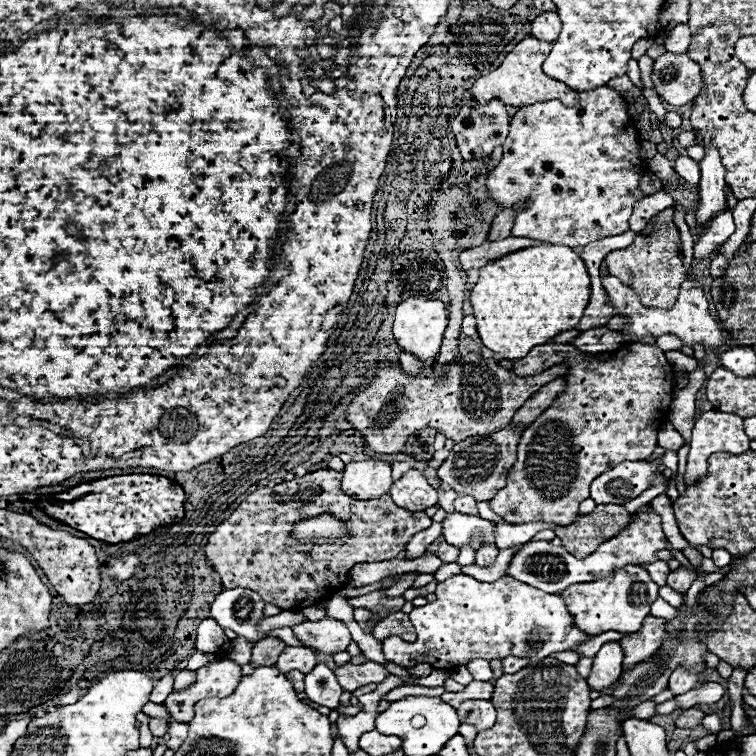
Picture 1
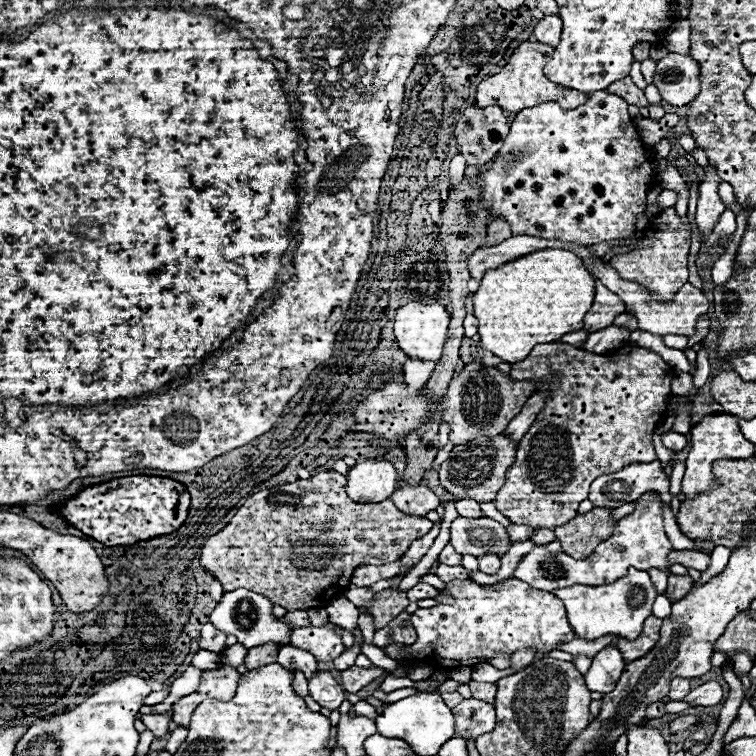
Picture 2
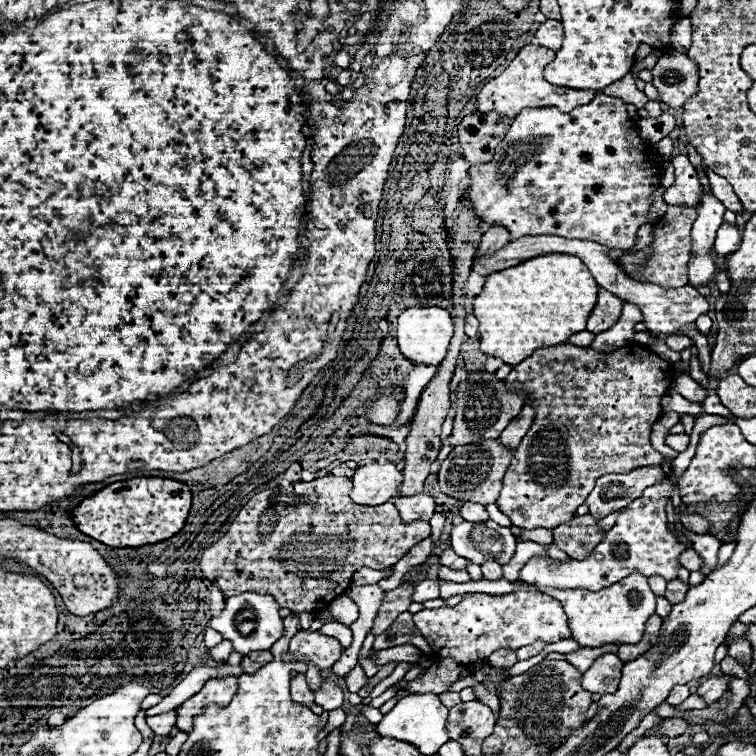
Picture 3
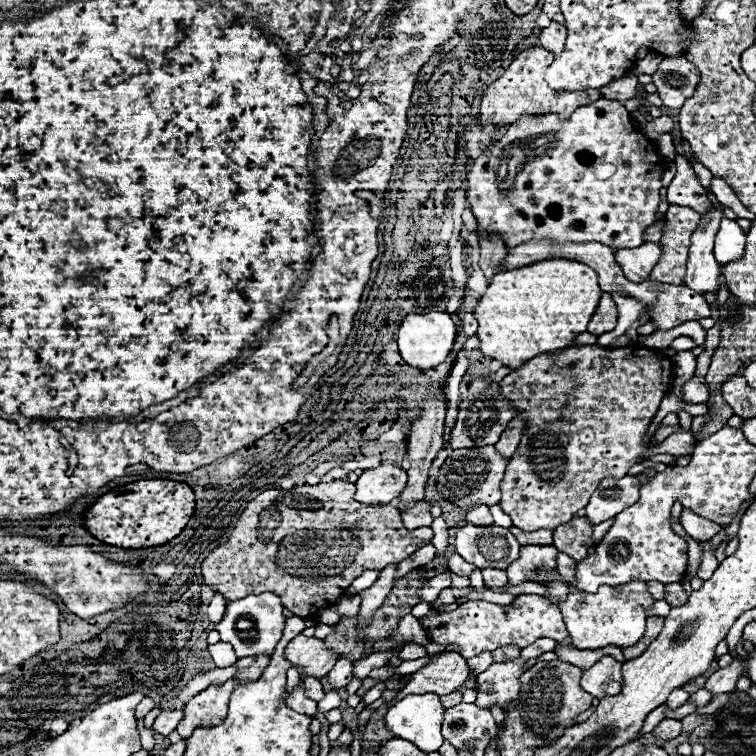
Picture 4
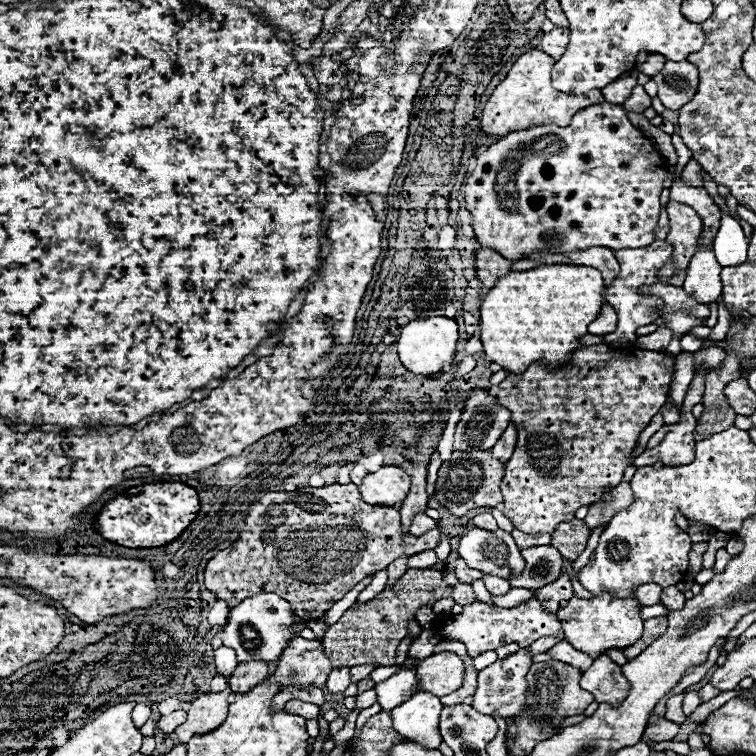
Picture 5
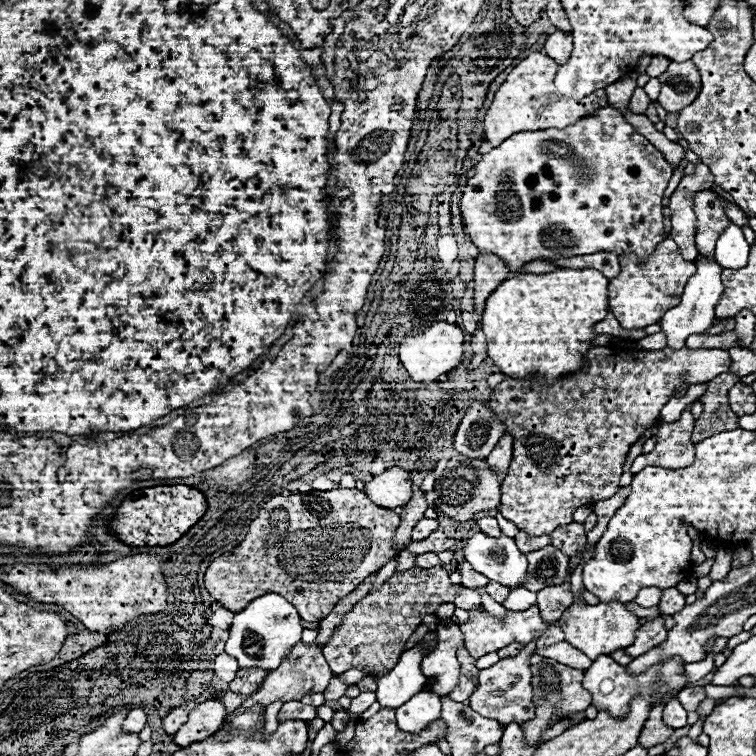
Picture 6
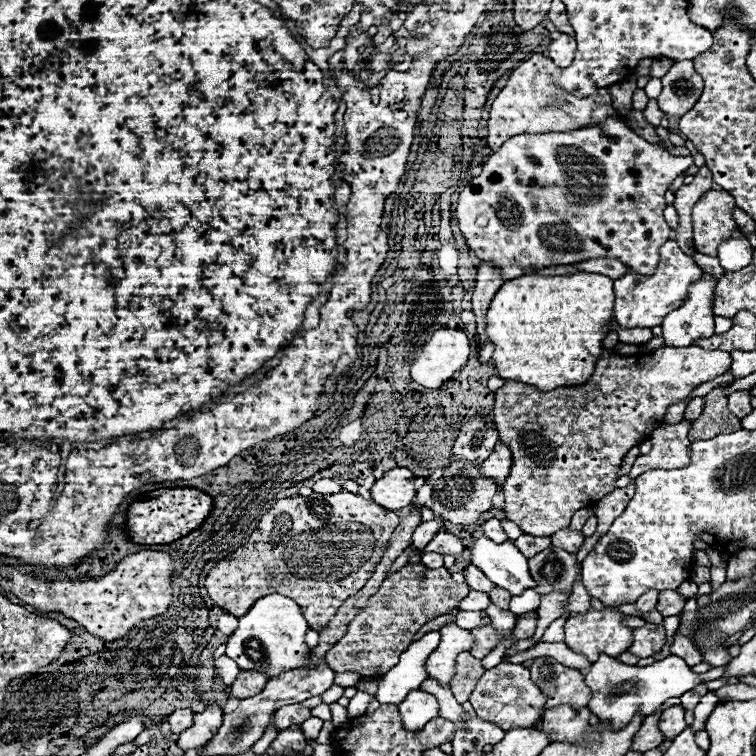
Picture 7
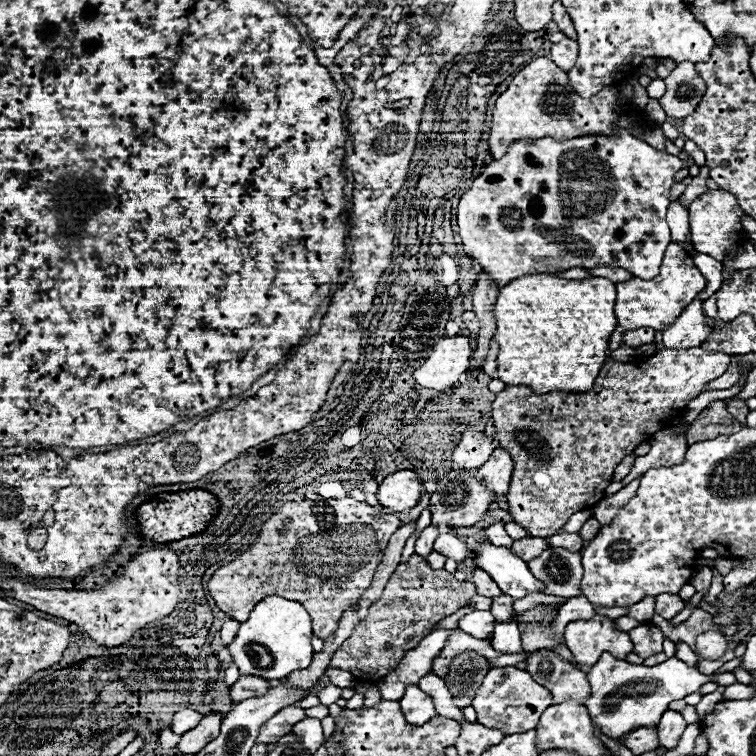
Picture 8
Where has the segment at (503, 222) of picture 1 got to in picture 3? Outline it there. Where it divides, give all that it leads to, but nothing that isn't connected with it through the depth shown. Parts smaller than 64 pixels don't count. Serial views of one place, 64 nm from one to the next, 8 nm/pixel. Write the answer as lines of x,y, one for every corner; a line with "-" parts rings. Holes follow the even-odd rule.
492,226
486,234
482,234
480,252
482,252
482,256
484,254
492,254
492,252
504,248
504,244
508,244
508,242
510,242
508,230
506,228
500,228
500,226

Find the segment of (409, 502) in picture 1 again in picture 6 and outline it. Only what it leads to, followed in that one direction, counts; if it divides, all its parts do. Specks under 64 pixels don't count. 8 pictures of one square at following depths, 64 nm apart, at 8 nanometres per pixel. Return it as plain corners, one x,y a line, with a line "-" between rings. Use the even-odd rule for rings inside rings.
422,518
416,526
414,526
414,530
412,530
412,540
424,540
424,538
428,538
434,530
438,530
438,520
430,520
430,518

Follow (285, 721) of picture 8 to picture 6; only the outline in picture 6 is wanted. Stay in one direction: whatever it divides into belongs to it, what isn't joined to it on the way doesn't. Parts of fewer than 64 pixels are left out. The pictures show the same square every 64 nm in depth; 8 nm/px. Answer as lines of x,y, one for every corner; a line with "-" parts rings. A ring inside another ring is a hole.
286,702
280,712
278,712
278,720
284,722
284,720
312,720
316,718
316,708
314,706
304,706
302,702

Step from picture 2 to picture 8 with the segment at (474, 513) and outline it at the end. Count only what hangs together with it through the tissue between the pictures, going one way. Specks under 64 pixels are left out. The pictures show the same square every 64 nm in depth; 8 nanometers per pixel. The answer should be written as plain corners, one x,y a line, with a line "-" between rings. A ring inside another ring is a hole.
502,522
488,526
488,528
486,528
486,534
488,534
488,540
490,540
494,546
510,548
512,542
514,542
514,540
508,536
508,532
504,530
504,524
502,524

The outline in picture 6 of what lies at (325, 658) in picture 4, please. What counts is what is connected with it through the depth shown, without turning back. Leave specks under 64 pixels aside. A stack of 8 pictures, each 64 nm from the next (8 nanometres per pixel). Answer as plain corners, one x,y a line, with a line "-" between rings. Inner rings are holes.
300,642
300,644
296,644
296,646
292,648
292,652
288,654
288,658
284,660
284,664
280,664
280,668
272,670
272,672
266,676
266,680
262,682
260,690
258,690
256,694
252,694
250,698
246,698
246,700
242,702
242,706
240,706
238,710
234,710
230,716
234,718
234,716
246,712
248,708
252,708
252,706
256,706
256,704
260,704
260,706
266,710
266,708
268,708
272,702
276,702
276,700
294,702
294,700
302,700
302,698
308,696
308,694
324,692
324,690
328,688
328,684
330,684
330,678
332,678
332,670
328,668
328,662
324,660
320,648
318,648
316,644
304,644
304,642

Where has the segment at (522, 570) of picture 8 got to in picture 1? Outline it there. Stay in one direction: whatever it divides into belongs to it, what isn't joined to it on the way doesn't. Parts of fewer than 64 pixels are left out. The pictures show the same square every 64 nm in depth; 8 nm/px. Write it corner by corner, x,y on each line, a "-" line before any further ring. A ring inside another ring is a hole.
454,512
454,514
444,518
442,528
444,528
446,542
456,546
456,548
470,546
470,548
478,550
484,544
496,544
494,522
478,518
478,516

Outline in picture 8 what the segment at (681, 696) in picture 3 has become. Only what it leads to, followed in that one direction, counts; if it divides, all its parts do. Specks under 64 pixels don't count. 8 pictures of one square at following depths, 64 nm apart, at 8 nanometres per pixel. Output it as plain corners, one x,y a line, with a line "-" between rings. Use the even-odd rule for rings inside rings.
674,710
664,712
664,716
660,718
660,724
656,726
660,748
664,748
664,750
676,748
684,728
686,728
686,722
684,722
684,718
678,712
674,712

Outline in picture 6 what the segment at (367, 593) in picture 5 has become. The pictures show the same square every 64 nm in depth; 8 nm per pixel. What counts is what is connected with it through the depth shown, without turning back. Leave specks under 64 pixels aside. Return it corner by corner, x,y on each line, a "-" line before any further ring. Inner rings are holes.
392,559
385,566
383,566
376,575
376,582
374,582
372,590
370,592
374,592
382,586
382,584
390,578
394,573
397,566
396,559

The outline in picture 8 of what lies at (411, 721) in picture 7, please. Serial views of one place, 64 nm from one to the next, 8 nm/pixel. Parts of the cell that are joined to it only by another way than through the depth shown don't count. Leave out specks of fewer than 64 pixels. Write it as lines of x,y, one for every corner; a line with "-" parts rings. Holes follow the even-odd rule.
408,686
400,702
402,702
402,712
404,712
406,720
414,726
420,726
420,724
428,722
432,716
436,716
432,698
416,686

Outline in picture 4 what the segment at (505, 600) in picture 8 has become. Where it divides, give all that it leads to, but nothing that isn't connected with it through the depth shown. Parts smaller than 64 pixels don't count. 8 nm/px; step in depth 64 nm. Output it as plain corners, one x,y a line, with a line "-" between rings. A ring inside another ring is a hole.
484,568
482,570
484,582
488,588
492,588
494,592
504,592
508,580
506,580
506,572
504,570
494,570
494,568

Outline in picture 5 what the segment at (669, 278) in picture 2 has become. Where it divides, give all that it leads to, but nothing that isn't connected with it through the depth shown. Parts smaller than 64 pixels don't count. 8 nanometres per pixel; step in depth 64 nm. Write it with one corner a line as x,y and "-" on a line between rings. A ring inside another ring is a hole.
676,200
668,202
668,216
670,216
670,232
668,232
668,242
674,244
674,258
658,272
658,276
664,280
672,276
676,268
686,268
690,258
696,252
696,240
702,232
702,220
698,214

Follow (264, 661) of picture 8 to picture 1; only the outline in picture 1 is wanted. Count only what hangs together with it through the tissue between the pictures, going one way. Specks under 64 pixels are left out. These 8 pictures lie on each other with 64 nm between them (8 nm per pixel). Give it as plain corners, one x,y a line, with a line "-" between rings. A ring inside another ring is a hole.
232,588
222,590
214,604
210,618
216,620
222,628
234,630
238,636
246,638
248,642
258,642
268,636
284,640
288,646
298,646
298,640
292,634
292,628
274,628
268,632
262,632
258,628
258,622
264,618
264,606
266,602
248,588

